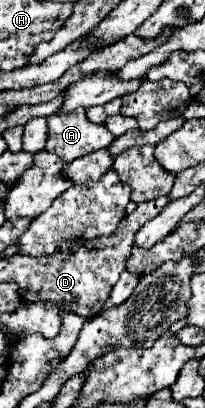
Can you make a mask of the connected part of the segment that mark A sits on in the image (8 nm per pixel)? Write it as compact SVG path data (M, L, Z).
M84 109L70 115L56 113L48 117L46 149L60 155L64 163L72 163L82 155L104 149L112 143L112 139L114 135L104 125L94 125L88 121Z

